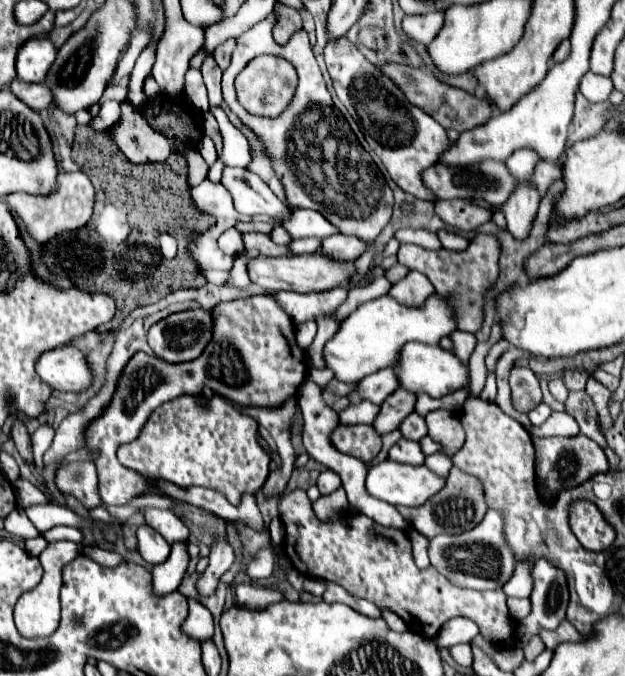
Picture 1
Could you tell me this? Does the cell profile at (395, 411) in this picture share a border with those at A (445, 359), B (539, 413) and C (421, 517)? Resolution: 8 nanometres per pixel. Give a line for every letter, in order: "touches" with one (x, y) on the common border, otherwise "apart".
A: touches (408, 390)
B: apart
C: apart

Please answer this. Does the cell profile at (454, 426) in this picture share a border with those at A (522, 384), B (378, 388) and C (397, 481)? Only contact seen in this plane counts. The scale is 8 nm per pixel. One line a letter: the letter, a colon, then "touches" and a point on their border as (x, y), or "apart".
A: apart
B: apart
C: apart

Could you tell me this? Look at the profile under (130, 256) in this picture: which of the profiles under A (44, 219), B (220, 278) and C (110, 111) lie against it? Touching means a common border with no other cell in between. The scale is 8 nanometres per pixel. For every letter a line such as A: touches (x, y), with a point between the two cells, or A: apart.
A: touches (94, 200)
B: touches (203, 276)
C: touches (97, 130)

